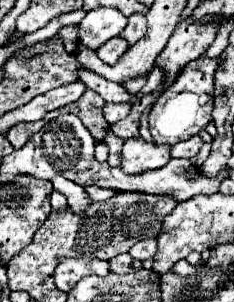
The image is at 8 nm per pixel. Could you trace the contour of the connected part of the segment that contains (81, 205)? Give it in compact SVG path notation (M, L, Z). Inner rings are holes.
M55 175L55 179L51 179L51 183L53 183L55 191L59 191L67 197L69 209L75 213L87 211L87 207L93 203L83 187L79 187L77 183L71 183L69 179L63 179L63 175Z

